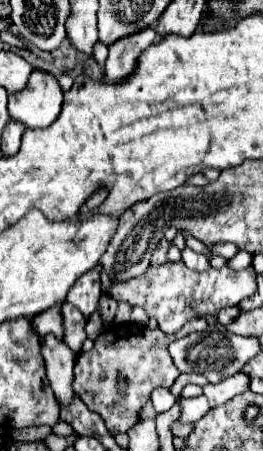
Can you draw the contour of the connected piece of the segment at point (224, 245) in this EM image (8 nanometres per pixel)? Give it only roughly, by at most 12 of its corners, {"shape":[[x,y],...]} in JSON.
{"shape":[[230,242],[210,246],[208,252],[230,260],[238,252]]}

